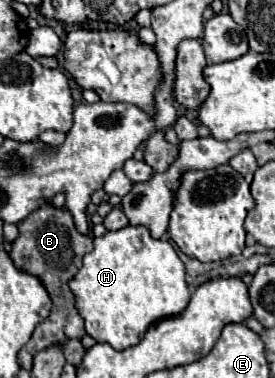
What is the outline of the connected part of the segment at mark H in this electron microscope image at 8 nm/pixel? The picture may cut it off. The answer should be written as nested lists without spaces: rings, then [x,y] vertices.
[[[132,224],[94,238],[94,250],[84,256],[84,266],[76,278],[70,280],[70,290],[76,300],[76,310],[86,322],[86,334],[96,342],[108,342],[114,350],[136,346],[152,324],[182,314],[190,300],[184,264],[178,258],[174,246],[170,242],[152,238],[148,228]]]

